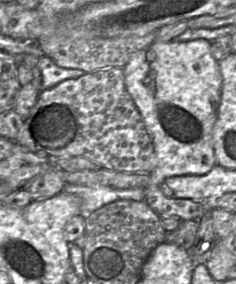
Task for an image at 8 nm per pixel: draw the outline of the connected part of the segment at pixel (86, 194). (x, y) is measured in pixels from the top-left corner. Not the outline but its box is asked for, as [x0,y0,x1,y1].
[63,184,144,219]

